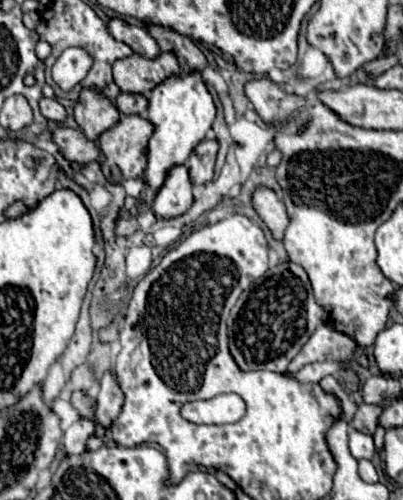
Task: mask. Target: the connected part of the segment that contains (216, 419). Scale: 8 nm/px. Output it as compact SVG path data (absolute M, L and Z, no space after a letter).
M226 393L208 401L190 401L180 409L180 413L196 425L226 425L238 421L242 409L242 399L234 393Z

